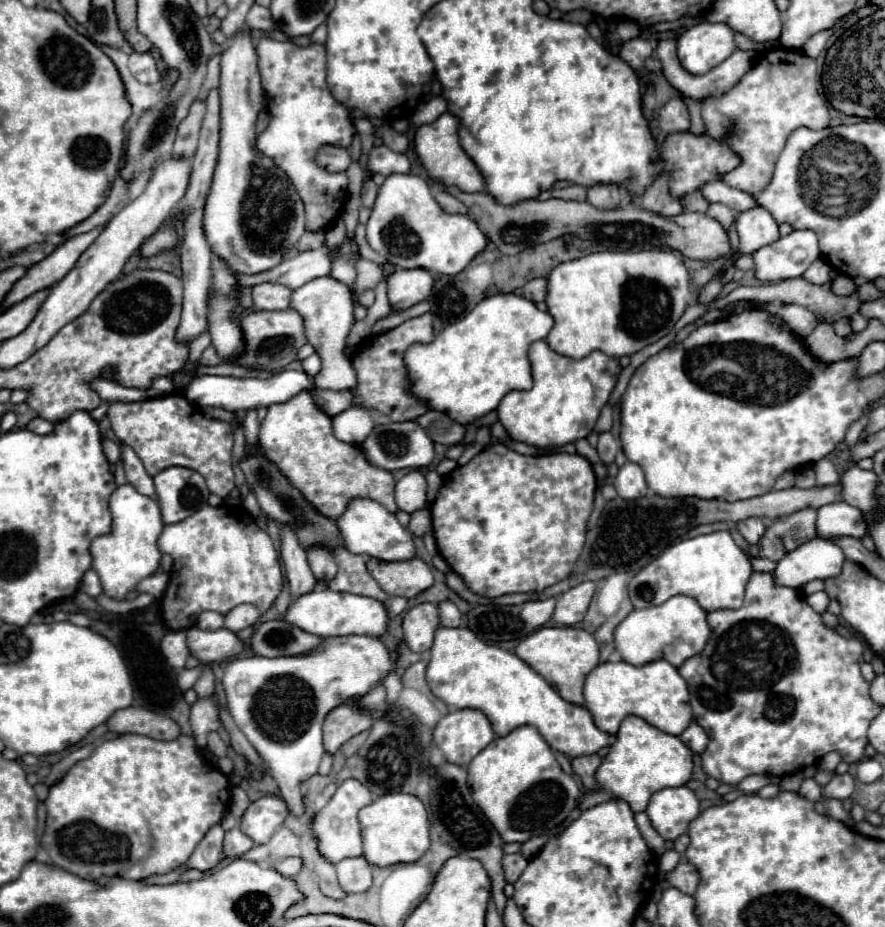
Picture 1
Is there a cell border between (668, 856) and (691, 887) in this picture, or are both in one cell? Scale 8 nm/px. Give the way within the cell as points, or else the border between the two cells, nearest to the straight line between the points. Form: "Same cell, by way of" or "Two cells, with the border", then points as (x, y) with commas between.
Two cells, with the border (664, 876), (667, 873), (673, 871), (673, 869), (675, 869), (675, 867), (683, 859)

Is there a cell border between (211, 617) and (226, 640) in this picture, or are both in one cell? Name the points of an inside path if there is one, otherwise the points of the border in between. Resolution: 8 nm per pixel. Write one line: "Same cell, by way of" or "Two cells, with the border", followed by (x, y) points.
Two cells, with the border (195, 625), (199, 627), (199, 629), (202, 629), (203, 631), (218, 631), (219, 629), (224, 628)

